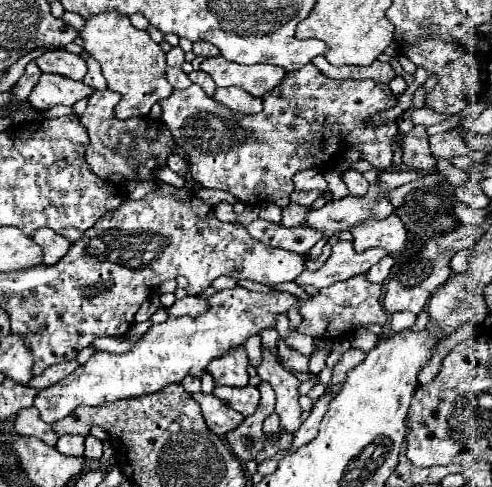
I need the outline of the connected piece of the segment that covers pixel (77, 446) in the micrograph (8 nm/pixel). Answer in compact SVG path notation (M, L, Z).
M60 436L56 448L64 456L82 456L84 454L84 438L82 436Z

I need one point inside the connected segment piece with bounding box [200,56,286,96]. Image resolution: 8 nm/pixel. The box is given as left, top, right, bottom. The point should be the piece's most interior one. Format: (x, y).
(261, 78)

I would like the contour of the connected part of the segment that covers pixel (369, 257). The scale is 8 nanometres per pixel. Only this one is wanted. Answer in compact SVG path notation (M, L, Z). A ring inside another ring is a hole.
M340 240L332 246L332 256L326 260L326 264L318 272L304 270L300 274L300 284L308 284L308 286L314 286L320 290L320 288L330 286L332 282L348 280L358 274L366 274L384 256L386 256L386 252L380 248L358 254L350 248L350 242Z

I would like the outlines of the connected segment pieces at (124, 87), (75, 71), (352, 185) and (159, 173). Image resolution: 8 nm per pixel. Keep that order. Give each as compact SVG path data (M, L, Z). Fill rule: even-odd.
M110 10L108 14L96 14L86 18L84 28L80 30L80 38L84 40L84 50L100 64L102 74L112 92L120 94L120 102L114 108L116 118L134 118L148 116L150 108L172 94L172 86L166 80L166 54L154 44L144 30L136 30L128 16Z
M46 50L36 58L36 64L42 72L54 72L72 80L82 80L86 76L86 62L66 50Z
M354 170L344 172L344 174L342 174L342 180L346 182L350 196L362 196L362 194L366 194L366 190L368 190L368 186L370 186L370 184L364 180L364 176L362 176L360 172L354 172Z
M158 168L158 170L154 172L154 180L172 184L172 186L176 186L176 188L182 188L182 186L184 186L184 178L180 178L178 174L174 174L174 172L168 170L168 168Z

